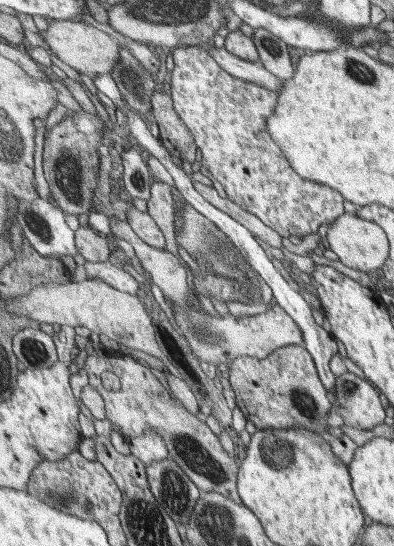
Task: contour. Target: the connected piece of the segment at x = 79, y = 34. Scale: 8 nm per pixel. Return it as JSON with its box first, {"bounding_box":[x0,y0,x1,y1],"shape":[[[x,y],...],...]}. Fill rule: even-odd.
{"bounding_box":[41,19,122,78],"shape":[[[80,19],[52,21],[49,29],[41,32],[41,36],[58,58],[91,78],[99,77],[101,73],[113,72],[115,66],[121,62],[122,44],[111,34]]]}

